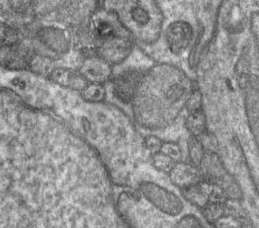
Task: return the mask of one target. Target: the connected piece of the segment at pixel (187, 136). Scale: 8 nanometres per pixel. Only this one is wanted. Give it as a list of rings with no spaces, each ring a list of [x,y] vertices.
[[[186,112],[178,115],[170,125],[161,130],[147,128],[141,123],[138,123],[134,127],[144,138],[154,136],[160,139],[162,143],[169,142],[177,144],[182,155],[181,162],[189,161],[190,142],[193,135],[186,126]]]

